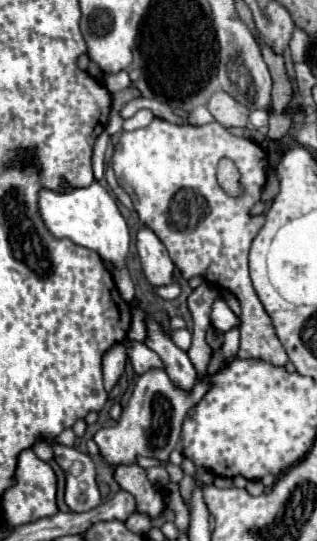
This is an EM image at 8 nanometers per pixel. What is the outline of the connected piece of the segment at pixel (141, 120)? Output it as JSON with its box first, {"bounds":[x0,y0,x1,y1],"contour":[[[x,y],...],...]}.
{"bounds":[124,109,154,131],"contour":[[[140,109],[132,119],[124,121],[124,131],[134,131],[140,127],[146,127],[154,119],[154,113],[150,109]]]}

